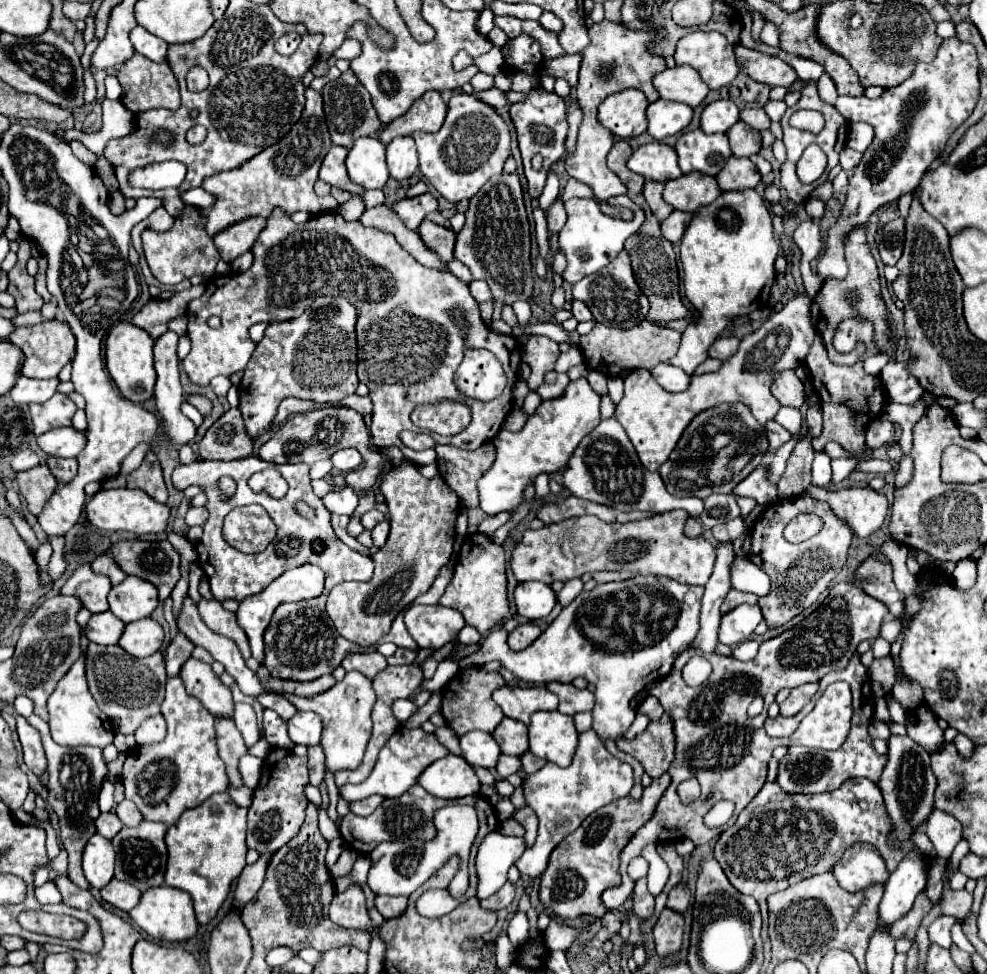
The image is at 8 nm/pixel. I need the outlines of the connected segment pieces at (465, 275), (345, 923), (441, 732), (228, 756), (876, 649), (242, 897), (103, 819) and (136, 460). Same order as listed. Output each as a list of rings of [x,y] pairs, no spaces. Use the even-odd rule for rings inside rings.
[[[456,259],[447,262],[446,267],[448,268],[448,272],[454,274],[459,280],[466,284],[469,284],[473,280],[469,269]]]
[[[356,884],[348,886],[344,892],[334,896],[334,900],[330,904],[330,920],[334,920],[342,928],[362,930],[368,934],[374,932],[374,924],[366,910],[364,892]]]
[[[440,726],[440,728],[436,728],[434,736],[436,736],[436,740],[438,740],[438,742],[440,742],[444,748],[448,748],[452,754],[458,754],[458,756],[462,756],[462,750],[460,750],[458,736],[456,736],[454,732],[450,732],[450,728],[448,728],[448,726]]]
[[[214,718],[214,728],[216,728],[216,740],[218,740],[218,752],[220,758],[226,764],[226,772],[230,778],[232,788],[244,786],[242,776],[238,772],[238,760],[248,752],[242,734],[238,732],[236,724],[232,718]]]
[[[882,637],[876,638],[871,646],[874,658],[888,656],[891,651],[891,644]]]
[[[266,852],[252,866],[246,864],[246,868],[242,870],[242,874],[238,878],[238,886],[236,886],[236,894],[234,894],[236,908],[242,908],[246,902],[250,902],[256,896],[256,892],[260,890],[260,886],[264,882],[270,858],[272,858],[272,852]]]
[[[108,812],[108,814],[100,814],[98,816],[98,820],[96,820],[96,830],[104,836],[104,838],[108,838],[108,840],[112,840],[120,830],[122,830],[122,822],[120,822],[120,818],[114,814],[114,812]]]
[[[140,443],[134,450],[125,458],[120,474],[127,476],[133,470],[138,468],[148,453],[148,445]]]

